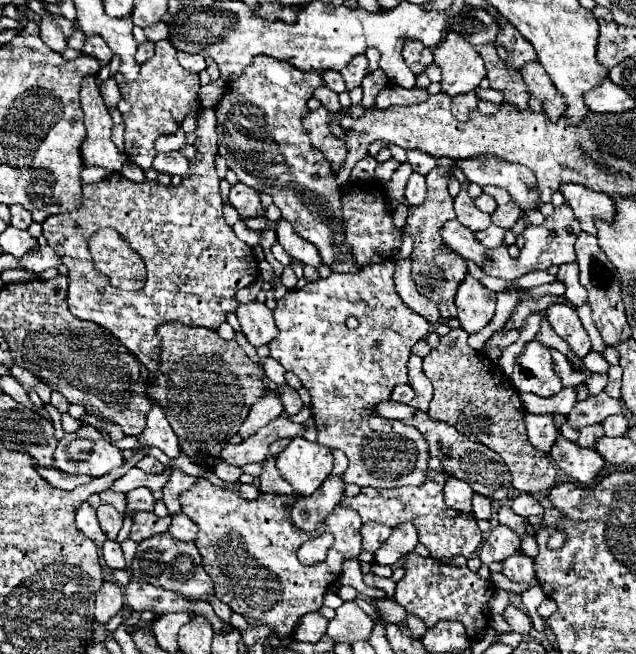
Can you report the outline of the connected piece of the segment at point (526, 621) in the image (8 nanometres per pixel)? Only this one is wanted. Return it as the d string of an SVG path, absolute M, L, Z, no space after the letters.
M507 606L505 612L503 612L503 618L507 620L507 624L511 626L513 632L519 632L519 634L523 634L523 636L529 636L531 630L533 630L531 618L529 618L523 610L519 610L519 608L515 608L515 606Z

